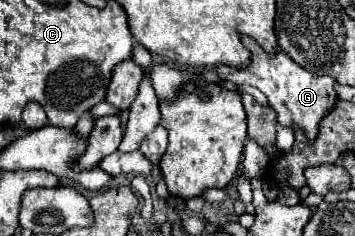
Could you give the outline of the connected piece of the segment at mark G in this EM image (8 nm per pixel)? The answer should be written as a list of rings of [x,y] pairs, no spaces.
[[[241,36],[241,40],[243,40],[243,44],[247,48],[251,48],[251,64],[247,68],[243,68],[243,70],[231,68],[231,66],[219,66],[217,68],[219,76],[223,76],[225,82],[231,82],[231,84],[251,84],[251,86],[259,88],[269,98],[271,108],[277,112],[277,120],[283,126],[297,124],[297,126],[301,126],[305,130],[305,134],[309,136],[309,140],[313,140],[317,136],[317,130],[319,130],[319,120],[337,102],[337,94],[333,90],[335,78],[315,76],[315,74],[303,70],[283,50],[277,50],[275,54],[267,54],[249,36]]]

